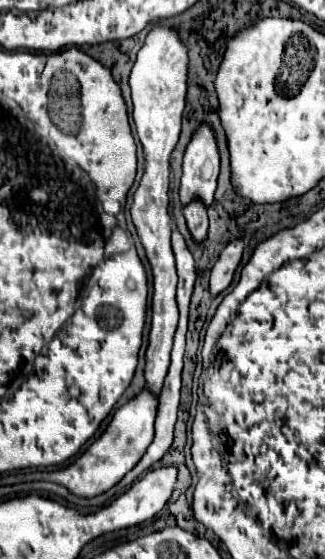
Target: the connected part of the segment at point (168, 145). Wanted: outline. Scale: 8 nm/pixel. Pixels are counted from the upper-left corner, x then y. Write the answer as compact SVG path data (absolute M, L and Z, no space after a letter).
M155 25L151 27L143 47L137 53L129 85L133 93L133 121L139 135L139 141L145 149L145 175L139 189L135 191L135 201L131 205L131 217L141 237L141 243L147 251L147 259L153 267L153 301L151 301L151 333L147 347L147 365L145 379L147 387L159 395L163 379L169 369L169 353L173 345L173 333L177 329L177 303L175 303L175 259L171 251L171 217L167 211L169 205L169 155L175 149L181 133L181 119L185 111L187 97L187 79L189 79L189 49L181 41L179 33L171 27Z

